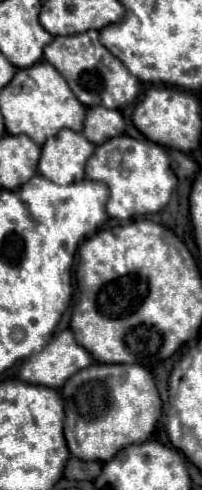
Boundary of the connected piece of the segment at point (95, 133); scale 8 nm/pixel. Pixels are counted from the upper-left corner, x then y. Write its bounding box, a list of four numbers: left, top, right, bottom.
[82,105,126,145]

